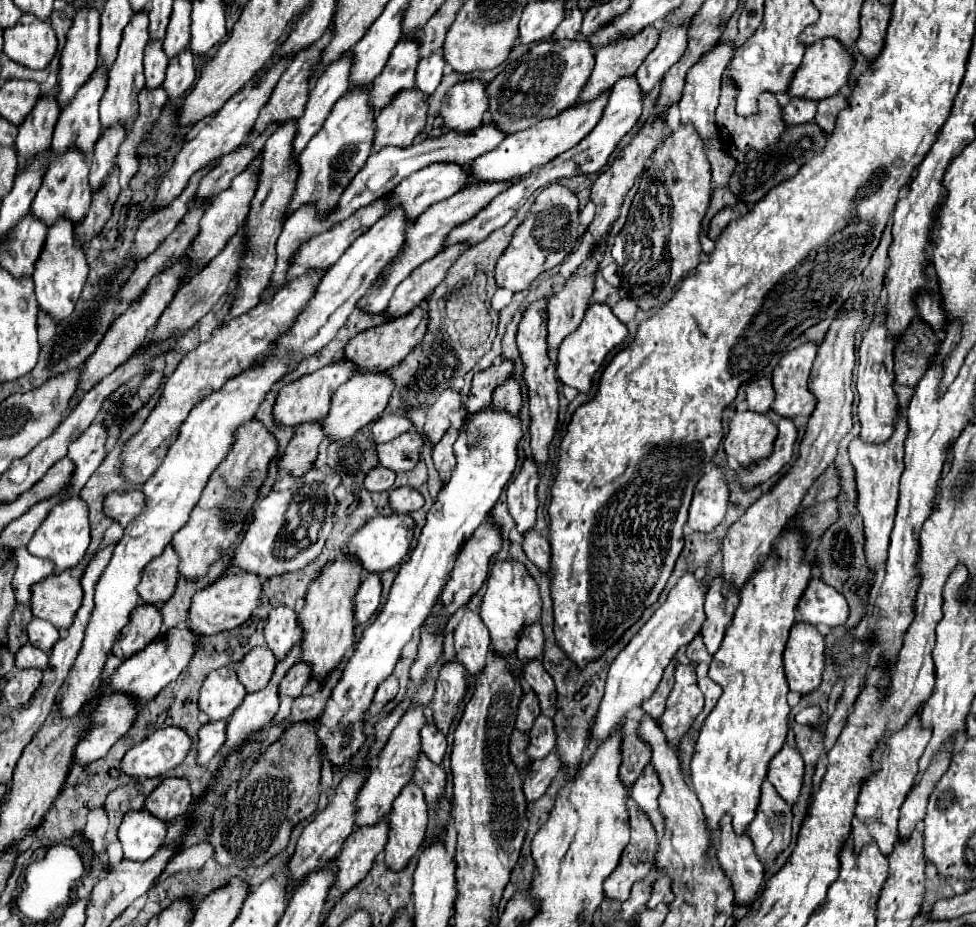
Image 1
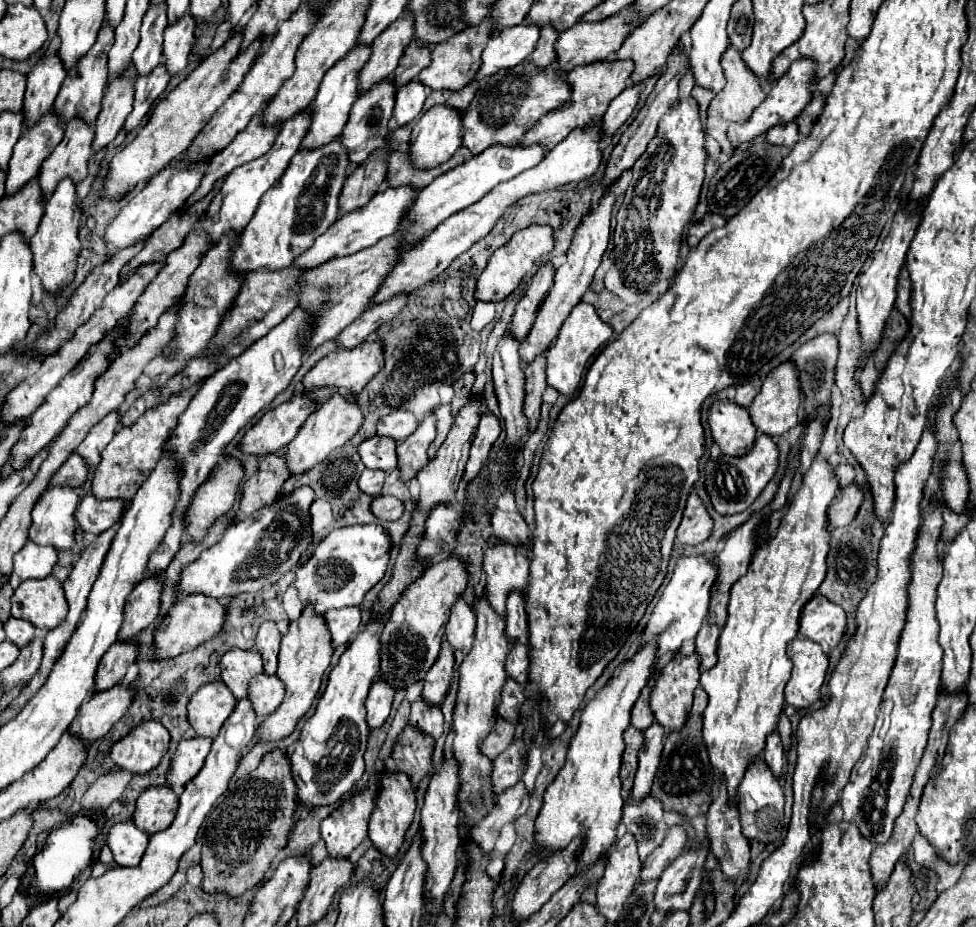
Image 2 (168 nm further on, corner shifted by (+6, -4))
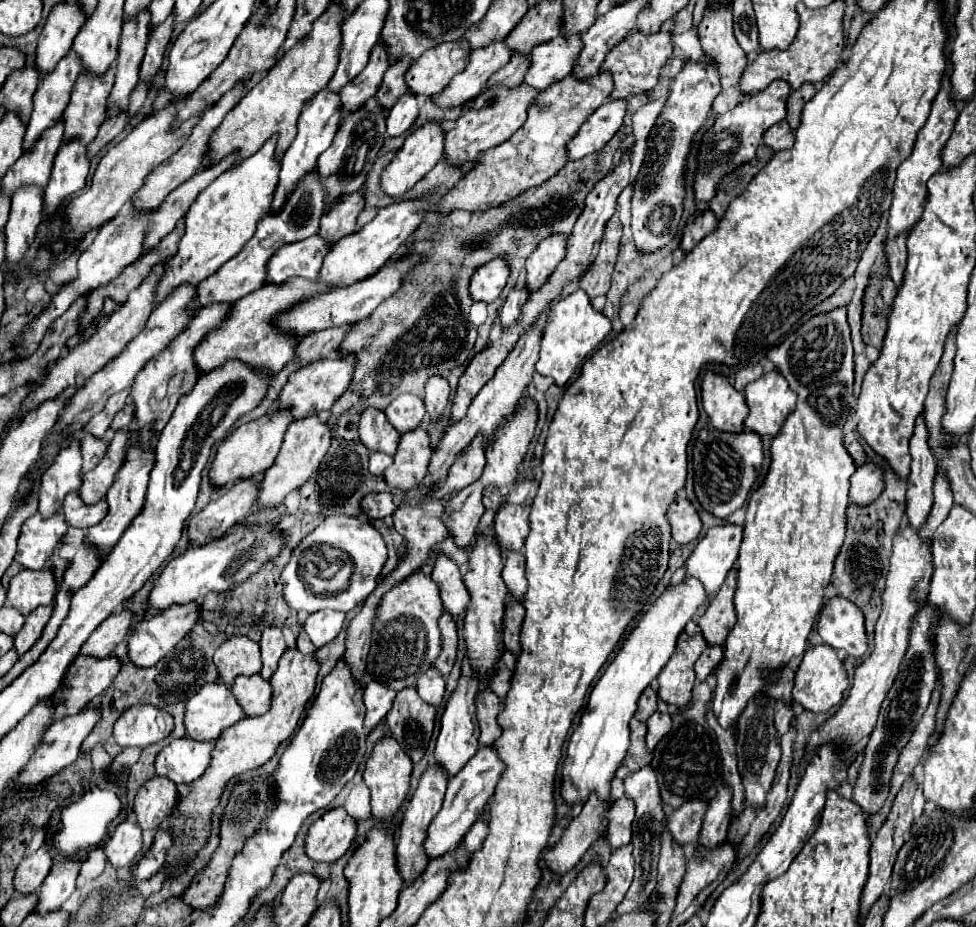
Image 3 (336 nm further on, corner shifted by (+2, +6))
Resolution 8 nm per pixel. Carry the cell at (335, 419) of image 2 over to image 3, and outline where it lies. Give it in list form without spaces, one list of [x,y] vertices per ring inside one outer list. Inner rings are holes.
[[[311,414],[303,420],[295,420],[285,432],[285,440],[275,458],[275,464],[263,476],[259,504],[277,506],[291,490],[297,490],[301,484],[305,484],[313,474],[313,470],[317,470],[317,466],[325,458],[327,448],[331,446],[331,440],[333,440],[333,426],[329,422],[323,422],[319,414]]]

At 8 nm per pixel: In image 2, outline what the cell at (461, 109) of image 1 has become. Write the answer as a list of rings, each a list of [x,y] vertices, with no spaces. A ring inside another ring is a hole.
[[[433,106],[429,112],[425,112],[417,124],[413,126],[411,140],[409,140],[409,158],[413,162],[413,168],[417,170],[431,170],[435,166],[445,164],[455,150],[461,146],[461,114],[455,108],[449,106]]]

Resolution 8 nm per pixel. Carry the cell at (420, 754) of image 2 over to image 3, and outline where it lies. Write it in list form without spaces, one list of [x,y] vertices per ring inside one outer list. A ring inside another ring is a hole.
[[[415,686],[397,692],[393,708],[387,714],[391,736],[409,754],[413,764],[417,764],[423,758],[429,746],[435,714],[437,710],[433,710],[433,706],[421,702]]]

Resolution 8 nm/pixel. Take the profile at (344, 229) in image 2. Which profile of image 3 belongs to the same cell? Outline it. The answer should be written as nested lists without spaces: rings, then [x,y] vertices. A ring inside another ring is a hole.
[[[319,234],[281,246],[277,254],[269,260],[269,272],[265,282],[285,282],[293,276],[317,278],[321,272],[321,264],[325,256],[331,252],[331,242],[321,238]]]

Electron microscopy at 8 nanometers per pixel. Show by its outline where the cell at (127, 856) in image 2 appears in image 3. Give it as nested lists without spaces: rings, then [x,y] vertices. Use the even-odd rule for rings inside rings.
[[[121,822],[109,836],[109,842],[105,844],[105,852],[109,856],[109,862],[115,868],[131,866],[141,858],[143,854],[143,838],[141,838],[141,826],[135,822]]]

